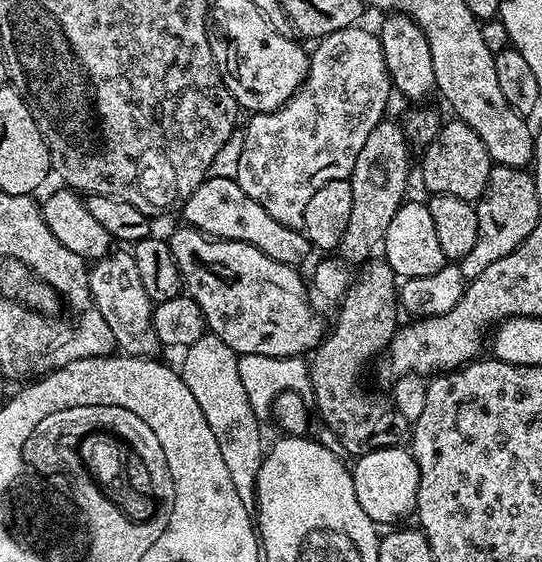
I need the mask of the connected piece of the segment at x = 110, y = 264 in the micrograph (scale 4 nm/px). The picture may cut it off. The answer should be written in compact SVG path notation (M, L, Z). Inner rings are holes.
M117 248L106 258L92 263L89 266L89 287L95 308L99 308L103 320L107 320L107 328L111 328L111 336L115 336L116 349L131 358L154 357L159 350L153 327L155 303L143 288L132 253L128 249Z

